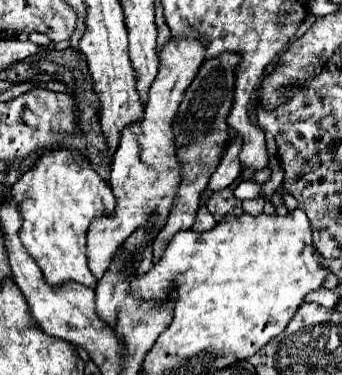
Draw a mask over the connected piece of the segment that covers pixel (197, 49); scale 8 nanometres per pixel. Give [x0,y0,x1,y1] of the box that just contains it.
[88,38,204,278]

